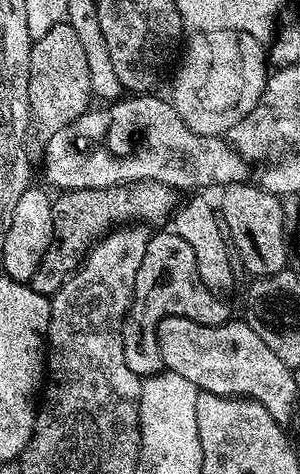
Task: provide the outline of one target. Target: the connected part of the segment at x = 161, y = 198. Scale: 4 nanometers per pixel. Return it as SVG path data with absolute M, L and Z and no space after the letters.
M134 181L126 185L118 185L118 193L103 193L101 189L71 189L61 194L62 201L66 205L82 205L82 217L62 217L55 216L54 232L55 236L50 241L50 249L44 251L44 259L40 267L36 267L36 275L32 275L29 281L30 288L38 293L52 295L66 282L66 278L82 264L87 253L90 252L95 241L99 240L115 223L138 223L142 221L162 221L175 212L180 198L176 189L170 185L165 185L158 181Z

